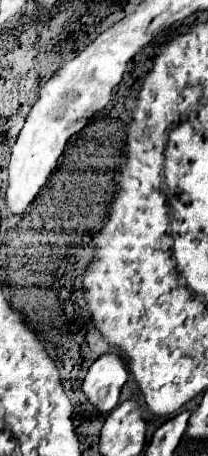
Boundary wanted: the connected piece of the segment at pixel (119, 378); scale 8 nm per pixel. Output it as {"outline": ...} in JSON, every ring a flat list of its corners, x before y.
{"outline":[[105,354,93,362,81,386,93,414,107,414,119,404,119,392,127,376,127,364,119,354]]}

